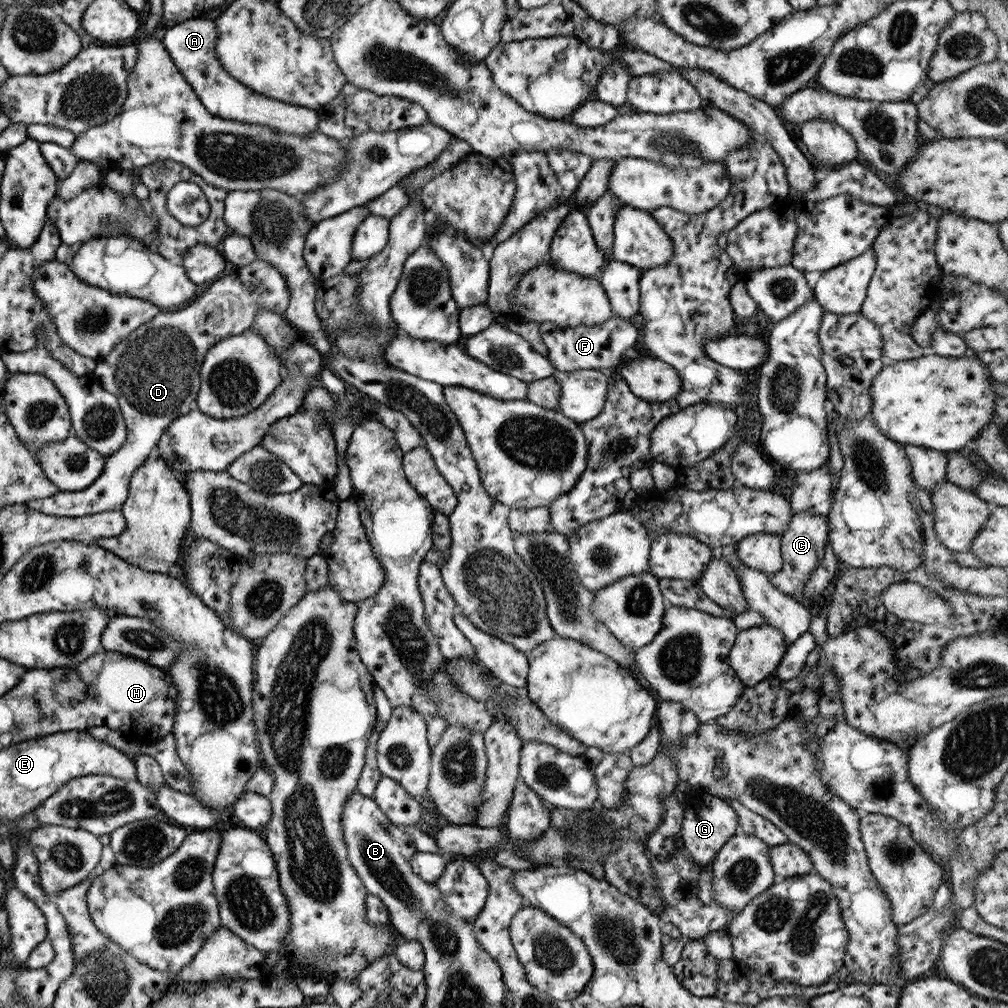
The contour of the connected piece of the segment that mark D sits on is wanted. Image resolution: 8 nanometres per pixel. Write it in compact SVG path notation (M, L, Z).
M255 260L246 264L245 266L240 267L230 267L225 274L213 281L213 283L205 289L194 301L191 301L186 307L179 311L157 313L149 322L142 324L139 328L136 328L131 334L128 334L119 344L116 344L107 354L107 356L102 357L99 360L96 360L95 368L92 372L99 384L107 391L115 396L116 401L118 402L118 407L120 408L125 426L126 426L126 439L124 443L115 451L112 452L109 456L105 456L103 468L101 474L97 479L94 480L87 488L75 492L67 491L57 491L53 496L48 496L47 498L41 498L37 500L30 500L26 503L26 508L29 508L29 511L36 510L37 512L47 513L49 516L66 516L66 517L82 517L85 515L97 514L105 511L113 511L113 506L117 504L122 504L122 502L127 498L128 493L128 478L131 478L132 472L135 472L135 469L140 466L140 464L152 453L154 453L154 446L158 444L161 433L163 429L173 420L175 420L179 415L185 414L189 411L189 404L194 402L195 395L199 390L199 367L203 363L203 358L207 349L218 340L225 339L229 336L235 336L241 334L245 329L249 329L251 323L254 319L255 311L261 307L266 308L270 311L275 311L280 315L283 314L286 306L288 305L288 290L286 289L286 284L284 278L281 276L281 273L264 260Z

